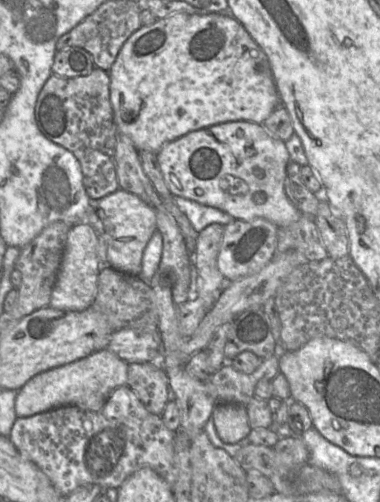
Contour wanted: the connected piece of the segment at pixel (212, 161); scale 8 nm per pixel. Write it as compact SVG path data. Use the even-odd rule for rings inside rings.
M241 120L194 130L165 144L156 153L156 158L173 196L217 208L237 220L263 218L278 228L290 225L302 216L289 187L286 169L291 160L285 142L271 135L263 124Z

